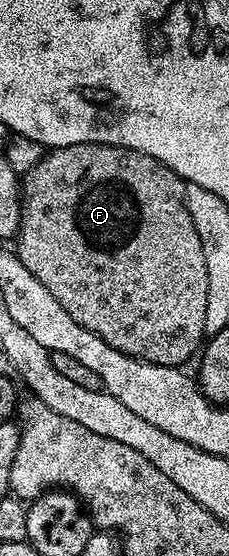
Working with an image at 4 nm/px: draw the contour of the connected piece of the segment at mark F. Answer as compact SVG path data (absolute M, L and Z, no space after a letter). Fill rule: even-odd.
M80 143L59 149L50 149L45 157L32 167L32 171L24 174L20 181L22 187L22 222L16 238L16 252L19 259L52 291L56 303L80 323L88 331L100 335L104 343L116 347L116 351L124 351L124 355L132 355L141 361L157 365L185 366L190 356L199 352L204 338L207 336L206 312L212 309L208 299L208 267L204 264L204 247L200 247L200 235L196 235L196 223L192 223L192 215L188 215L186 206L187 182L178 177L167 165L152 159L152 155L144 155L135 149L125 149L119 145L97 145L96 143Z

